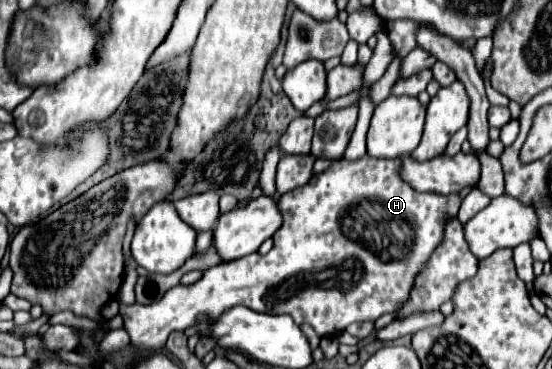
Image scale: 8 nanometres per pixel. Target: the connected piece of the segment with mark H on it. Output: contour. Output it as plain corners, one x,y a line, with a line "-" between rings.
365,155
359,161
337,159
327,171
313,175
313,179
301,189
281,195
277,205
283,223
275,231
275,245
267,255
253,253
209,267
197,283
187,287
175,285
153,305
119,305
125,329
131,335
131,349
137,353
159,351
171,331
185,331
195,323
197,315
205,313
217,317
235,305
245,305
269,315
291,315
297,325
311,325
319,337
337,335
351,323
375,321
383,313
393,313
403,301
407,301
415,275
441,243
443,223
447,217
457,215
461,199
459,195
443,197
437,193
417,193
401,177
397,159
373,159

